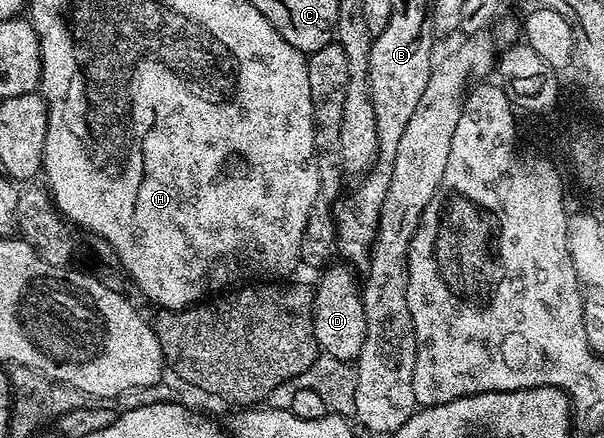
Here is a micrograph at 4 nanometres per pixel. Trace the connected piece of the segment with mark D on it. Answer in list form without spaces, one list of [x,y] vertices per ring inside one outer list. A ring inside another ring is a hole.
[[[333,264],[324,271],[325,274],[315,285],[315,297],[313,299],[313,327],[317,345],[326,355],[345,363],[356,363],[361,355],[363,340],[367,332],[367,320],[363,312],[363,300],[361,299],[362,287],[359,278],[348,265]]]

